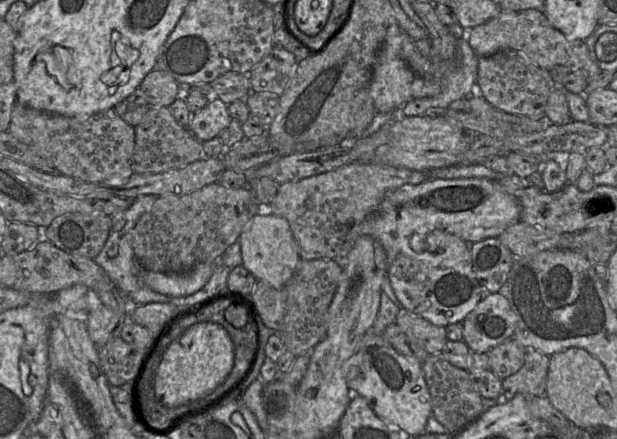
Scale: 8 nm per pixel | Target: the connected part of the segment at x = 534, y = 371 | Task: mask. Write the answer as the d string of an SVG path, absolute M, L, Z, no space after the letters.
M528 349L521 369L502 380L502 392L499 396L502 403L510 401L518 393L526 397L545 395L549 361L549 356Z

